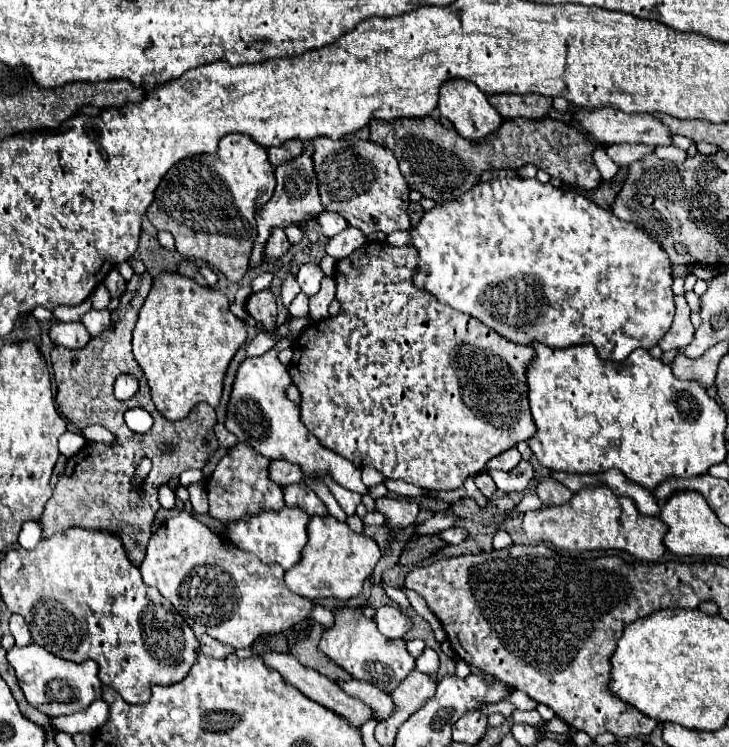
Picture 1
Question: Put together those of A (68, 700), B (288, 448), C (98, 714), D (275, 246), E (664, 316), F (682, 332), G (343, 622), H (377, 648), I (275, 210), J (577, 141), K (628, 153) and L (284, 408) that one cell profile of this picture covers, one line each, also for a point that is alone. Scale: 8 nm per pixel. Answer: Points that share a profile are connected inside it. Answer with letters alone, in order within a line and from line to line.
A
B L
C
D
E
F
G H
I
J
K

